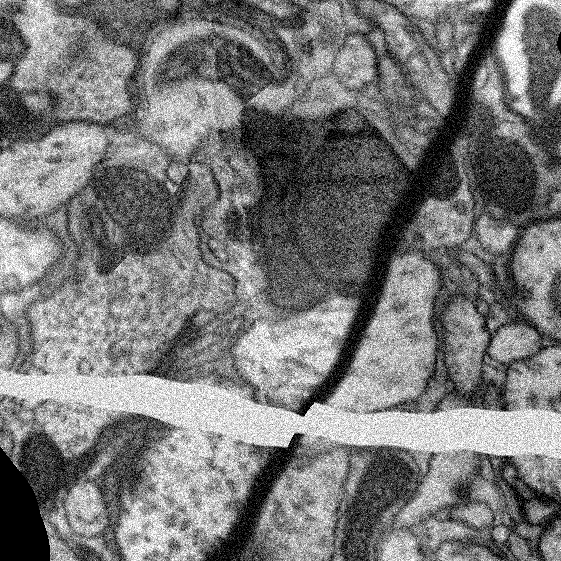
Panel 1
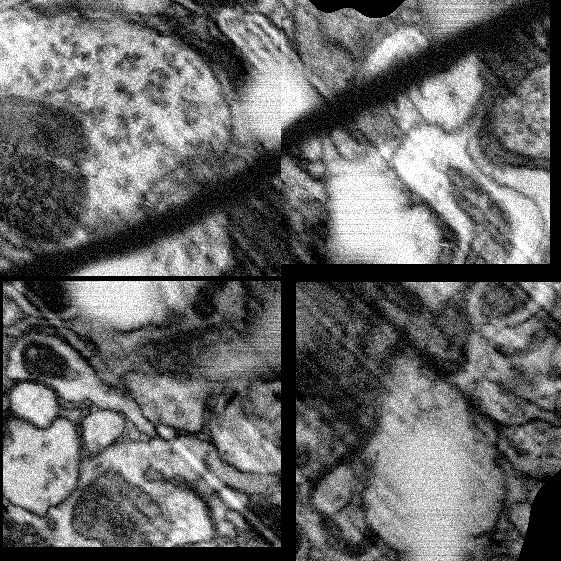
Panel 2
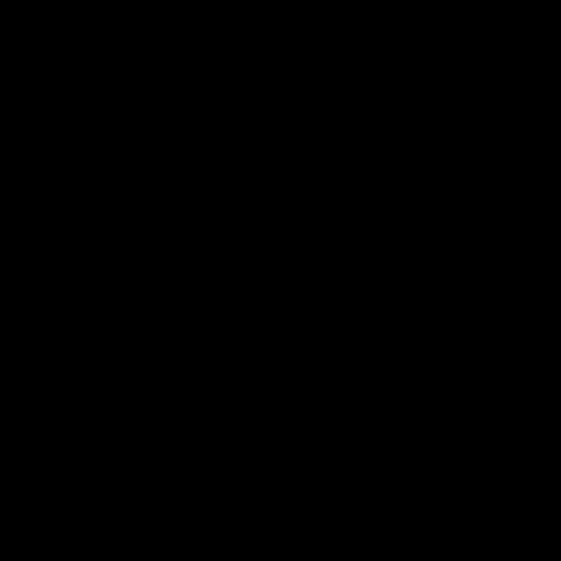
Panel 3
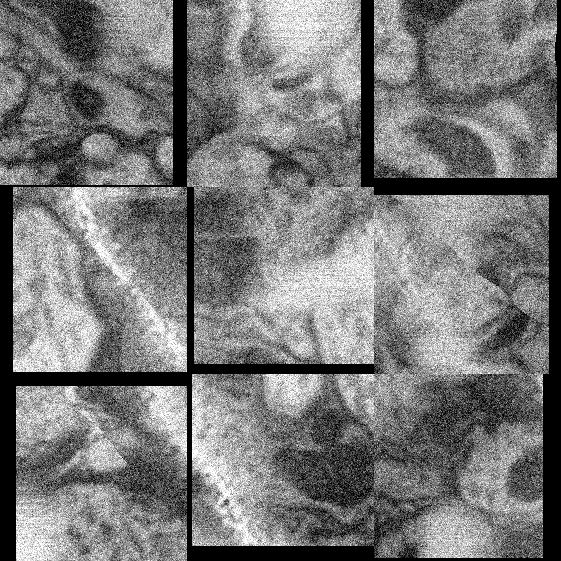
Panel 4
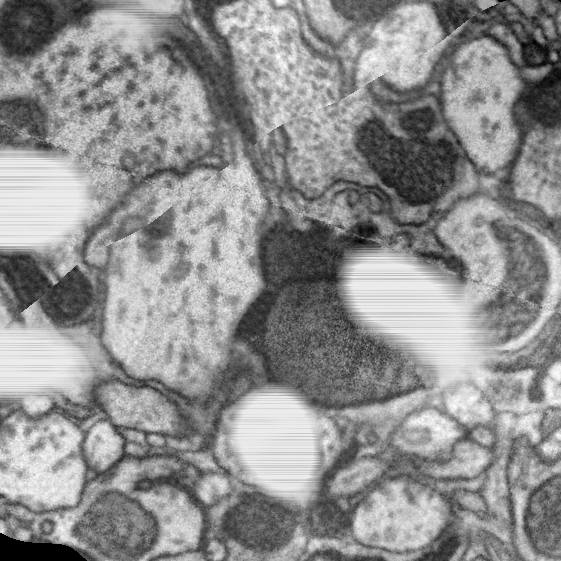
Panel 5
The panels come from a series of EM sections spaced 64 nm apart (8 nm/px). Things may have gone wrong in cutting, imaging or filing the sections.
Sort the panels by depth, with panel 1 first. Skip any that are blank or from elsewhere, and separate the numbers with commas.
1, 5, 4, 2

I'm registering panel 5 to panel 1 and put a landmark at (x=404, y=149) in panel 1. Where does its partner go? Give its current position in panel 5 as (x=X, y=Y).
(x=373, y=408)

